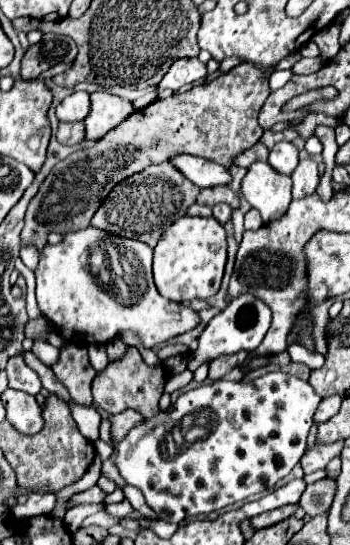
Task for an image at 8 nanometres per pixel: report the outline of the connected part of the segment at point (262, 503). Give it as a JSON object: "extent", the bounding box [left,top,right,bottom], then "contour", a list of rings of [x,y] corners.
{"extent":[241,479,307,519],"contour":[[[295,479],[295,481],[287,483],[281,489],[275,489],[271,493],[267,493],[263,499],[259,499],[255,503],[245,503],[241,507],[241,511],[245,513],[245,517],[251,519],[251,517],[255,517],[259,513],[265,513],[265,511],[283,507],[283,505],[289,505],[289,503],[299,503],[301,493],[305,491],[305,487],[307,487],[307,483],[303,479]]]}

